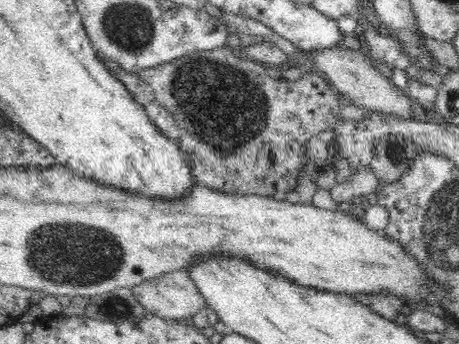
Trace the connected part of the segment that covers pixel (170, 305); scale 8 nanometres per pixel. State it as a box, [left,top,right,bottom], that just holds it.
[132,270,207,321]

